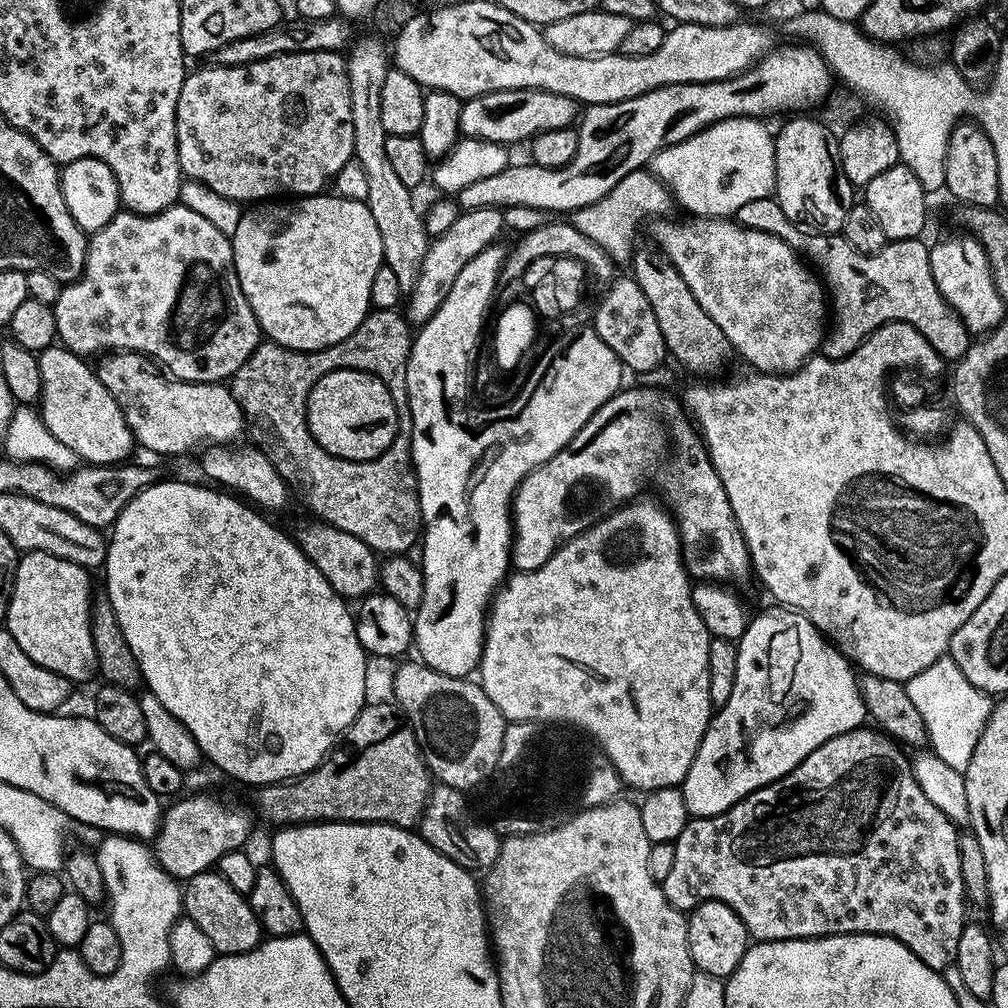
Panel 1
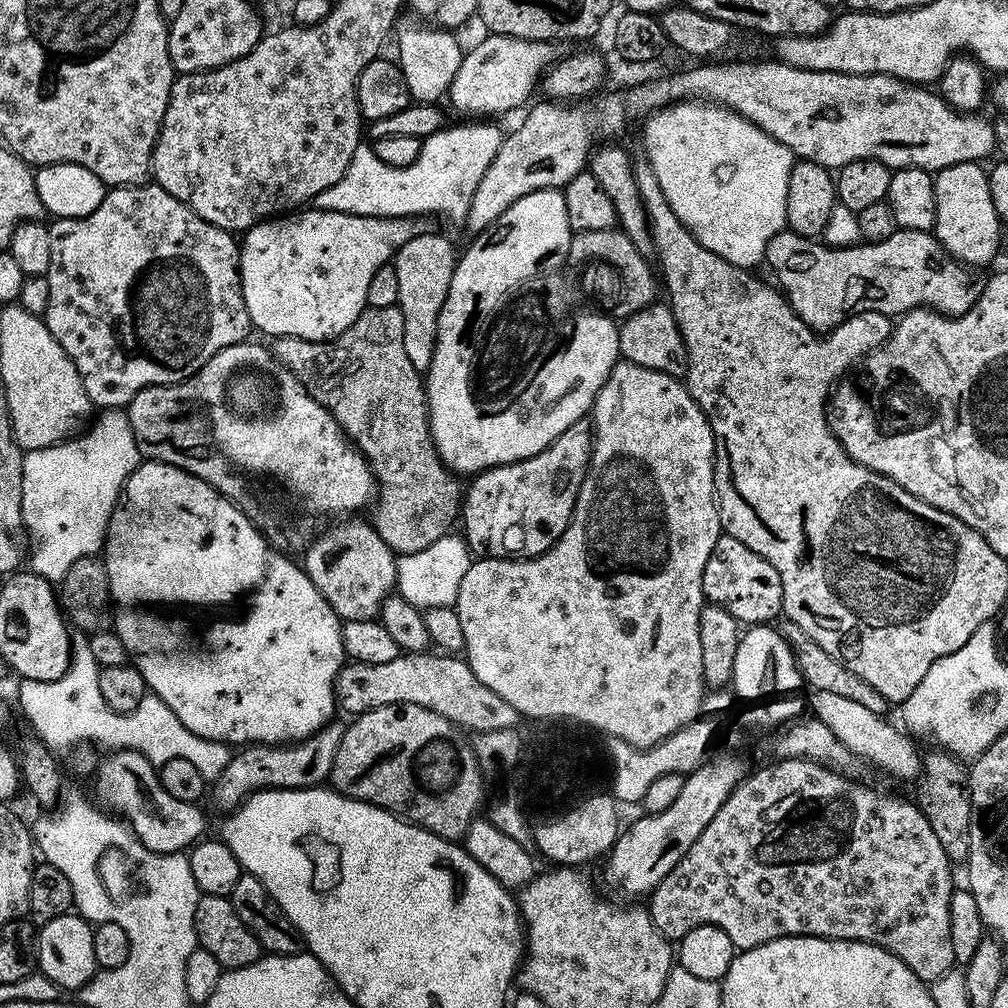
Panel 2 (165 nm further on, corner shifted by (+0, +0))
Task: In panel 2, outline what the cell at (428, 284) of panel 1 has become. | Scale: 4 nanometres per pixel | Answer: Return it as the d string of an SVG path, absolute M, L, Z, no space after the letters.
M771 58L772 60L740 60L737 64L712 64L716 62L700 62L697 68L688 68L685 72L672 72L669 76L660 76L657 80L648 80L645 84L636 84L629 92L608 92L597 95L591 101L592 108L574 108L578 106L565 106L560 102L543 102L544 104L536 104L524 116L524 121L513 130L512 133L505 135L500 141L500 149L494 158L494 162L490 162L490 166L486 170L486 174L482 178L482 182L478 182L478 190L474 190L474 198L470 202L470 210L466 217L466 225L468 224L469 233L479 234L488 228L494 221L500 217L504 211L514 202L518 202L518 198L522 198L526 194L536 192L539 188L554 188L557 190L563 189L565 184L571 180L579 172L585 171L586 165L593 154L594 145L596 143L596 131L599 130L604 136L620 136L628 128L628 120L639 121L641 118L647 118L653 112L659 112L661 108L667 108L669 104L679 104L681 102L707 102L709 104L718 104L721 108L729 108L731 112L738 113L742 118L746 118L752 124L757 124L763 132L773 136L778 142L782 142L782 146L786 146L792 151L793 157L821 165L829 170L839 170L848 164L873 162L884 164L893 170L897 168L918 168L924 169L933 174L940 172L942 169L949 168L959 164L960 162L974 161L982 162L989 155L995 153L996 142L994 134L994 125L990 120L986 120L980 114L965 114L959 113L955 108L949 107L945 103L942 96L927 87L921 85L913 85L907 81L897 79L890 75L850 75L842 74L841 72L830 71L810 71L795 68L789 64L780 63L779 59Z

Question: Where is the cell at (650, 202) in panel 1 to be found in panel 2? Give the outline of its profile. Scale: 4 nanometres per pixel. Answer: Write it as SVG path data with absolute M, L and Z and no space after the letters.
M900 228L885 240L857 242L851 247L831 247L824 242L785 230L770 238L764 251L764 260L772 267L777 280L775 283L792 305L792 309L800 315L802 322L806 322L806 326L810 326L818 334L830 332L843 320L863 312L881 312L899 318L915 308L932 308L944 316L961 316L966 314L966 310L970 310L970 306L974 306L974 302L978 302L985 286L982 276L980 280L976 273L979 271L955 260L932 232L919 232L909 228Z

